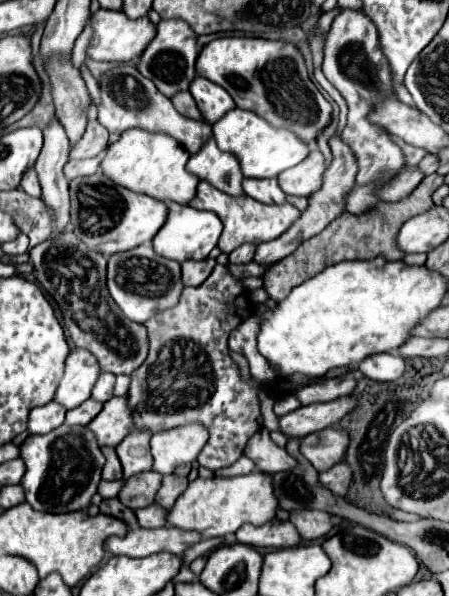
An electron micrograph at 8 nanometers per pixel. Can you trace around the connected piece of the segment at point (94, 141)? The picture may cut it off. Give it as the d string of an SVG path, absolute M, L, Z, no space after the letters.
M99 120L89 122L81 140L75 146L71 146L69 160L83 160L83 158L97 156L101 150L105 150L107 138L109 138L109 132L99 124Z

